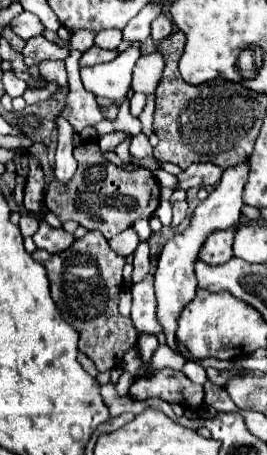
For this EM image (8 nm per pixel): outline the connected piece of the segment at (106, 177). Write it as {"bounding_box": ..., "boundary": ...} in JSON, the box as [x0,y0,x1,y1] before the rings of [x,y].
{"bounding_box":[46,143,160,239],"boundary":[[[86,143],[74,149],[78,169],[68,185],[50,183],[46,193],[46,207],[64,223],[76,221],[86,229],[100,229],[106,239],[112,239],[116,233],[130,227],[136,219],[150,219],[160,205],[160,187],[148,169],[134,173],[124,171],[122,167],[108,163],[98,143]]]}

